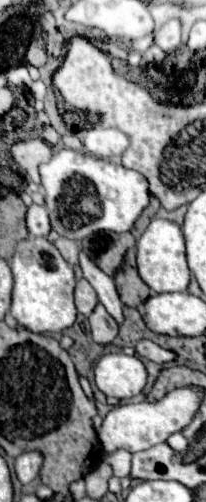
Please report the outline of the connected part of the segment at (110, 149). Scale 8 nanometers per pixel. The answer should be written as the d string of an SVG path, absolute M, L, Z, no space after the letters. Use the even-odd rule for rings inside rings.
M93 127L83 133L81 137L87 153L95 157L117 157L129 147L129 139L119 129L105 129L105 127Z

